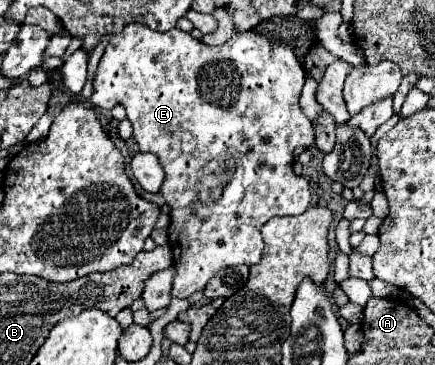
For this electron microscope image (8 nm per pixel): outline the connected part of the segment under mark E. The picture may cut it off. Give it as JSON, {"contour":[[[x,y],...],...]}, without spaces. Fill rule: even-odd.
{"contour":[[[130,23],[126,25],[118,35],[112,35],[106,51],[98,63],[98,71],[94,77],[94,93],[92,93],[92,103],[102,107],[102,109],[112,109],[114,105],[122,105],[126,109],[126,115],[132,123],[132,127],[136,129],[136,143],[140,147],[140,151],[150,151],[158,157],[166,179],[162,183],[162,197],[166,199],[166,203],[172,207],[172,221],[170,221],[170,247],[174,253],[174,267],[176,267],[176,279],[174,279],[174,287],[172,287],[172,297],[190,297],[192,293],[204,289],[208,285],[208,281],[224,267],[236,267],[236,265],[256,265],[262,257],[262,235],[260,235],[260,227],[272,219],[272,217],[282,217],[282,215],[300,215],[308,209],[310,205],[310,187],[308,181],[300,175],[294,173],[294,151],[298,147],[306,147],[312,145],[314,141],[314,129],[310,119],[304,115],[302,107],[300,107],[300,91],[304,85],[306,73],[302,69],[302,65],[298,63],[294,51],[290,45],[286,43],[276,43],[272,39],[268,39],[264,33],[258,33],[254,29],[246,31],[246,33],[236,33],[234,37],[230,37],[230,41],[226,41],[224,45],[218,47],[210,47],[204,45],[202,41],[194,39],[190,33],[180,31],[180,29],[170,29],[166,33],[160,31],[152,31],[148,27],[142,27],[140,23]]]}

